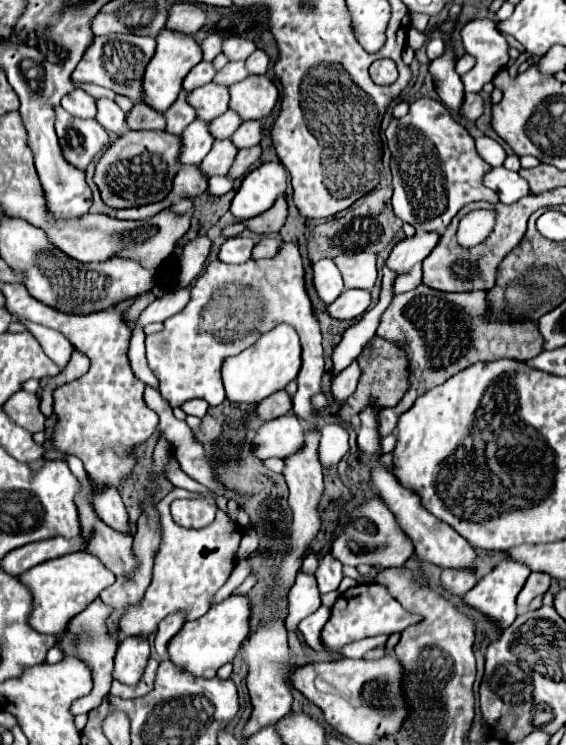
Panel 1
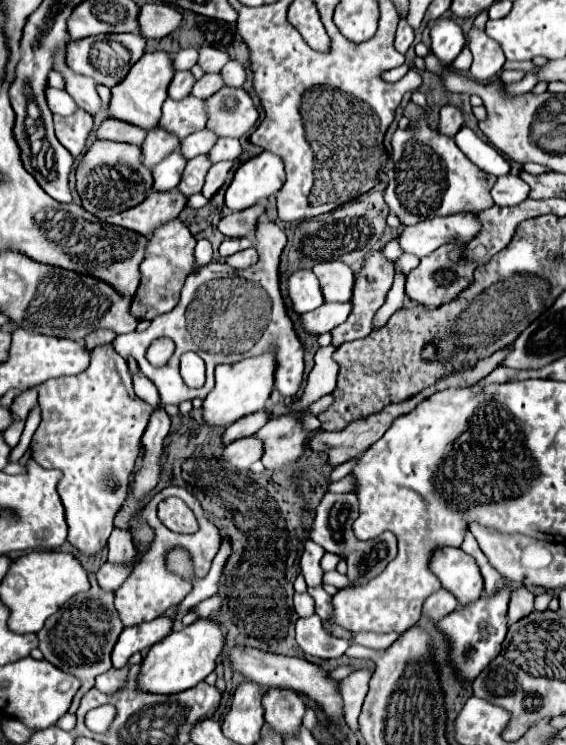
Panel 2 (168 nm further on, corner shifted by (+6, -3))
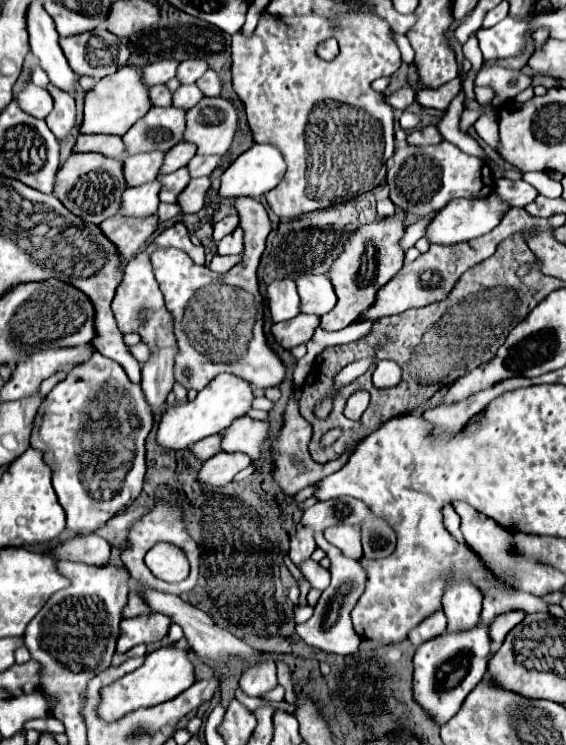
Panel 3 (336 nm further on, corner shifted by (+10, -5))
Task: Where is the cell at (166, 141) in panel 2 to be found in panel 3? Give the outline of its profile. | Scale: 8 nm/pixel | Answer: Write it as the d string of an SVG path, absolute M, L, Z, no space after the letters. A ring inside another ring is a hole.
M150 152L150 154L136 154L124 160L124 178L128 180L128 188L142 186L144 182L152 182L158 176L162 166L164 152Z

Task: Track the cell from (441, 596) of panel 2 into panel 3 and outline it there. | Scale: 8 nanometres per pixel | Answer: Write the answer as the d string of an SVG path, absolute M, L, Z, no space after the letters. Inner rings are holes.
M438 610L438 612L434 612L432 616L428 616L422 624L418 624L418 626L410 632L408 640L410 640L412 646L416 648L416 646L420 646L420 642L444 634L444 630L446 630L446 616L444 616L442 610Z

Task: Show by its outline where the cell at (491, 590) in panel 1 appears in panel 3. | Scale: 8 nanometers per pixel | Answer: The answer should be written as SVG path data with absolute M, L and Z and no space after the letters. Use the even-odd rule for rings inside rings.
M478 624L472 630L442 634L440 638L432 638L416 648L412 658L414 676L412 676L412 696L416 704L438 724L444 726L462 706L464 698L470 690L484 678L486 664L490 654L490 638L488 626Z

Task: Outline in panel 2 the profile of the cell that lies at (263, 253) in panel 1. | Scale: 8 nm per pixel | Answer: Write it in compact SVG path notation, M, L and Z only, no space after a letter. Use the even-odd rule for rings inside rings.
M246 248L246 250L236 252L234 256L230 256L226 262L228 262L232 268L240 270L240 268L250 268L250 266L254 266L256 260L258 260L258 252L256 252L256 248Z

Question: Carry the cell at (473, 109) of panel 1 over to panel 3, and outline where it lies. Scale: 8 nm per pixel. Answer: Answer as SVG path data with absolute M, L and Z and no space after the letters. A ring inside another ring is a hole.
M426 126L426 128L420 128L420 130L414 130L408 134L408 140L406 140L410 146L430 146L430 144L438 144L442 142L436 126Z

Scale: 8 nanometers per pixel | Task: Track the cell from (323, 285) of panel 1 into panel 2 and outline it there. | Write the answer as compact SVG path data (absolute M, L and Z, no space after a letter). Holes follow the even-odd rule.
M312 270L294 272L288 280L288 294L298 314L316 310L320 304L324 304L324 296L320 292L320 280L316 280L316 274Z

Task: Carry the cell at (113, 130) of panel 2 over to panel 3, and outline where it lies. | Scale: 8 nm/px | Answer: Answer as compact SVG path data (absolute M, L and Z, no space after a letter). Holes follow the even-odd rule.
M78 136L72 152L100 152L108 158L122 158L124 144L120 136Z

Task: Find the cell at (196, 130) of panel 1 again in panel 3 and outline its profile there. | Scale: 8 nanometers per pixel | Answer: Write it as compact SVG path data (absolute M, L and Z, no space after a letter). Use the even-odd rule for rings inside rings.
M148 182L138 188L128 188L122 194L122 206L120 206L120 216L132 216L132 218L148 218L154 216L158 210L158 192L160 192L160 182Z

